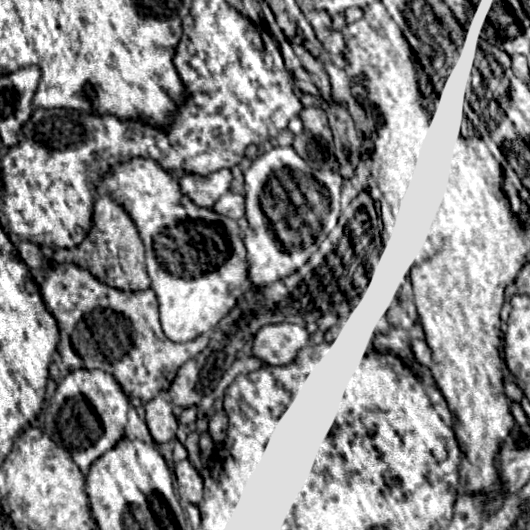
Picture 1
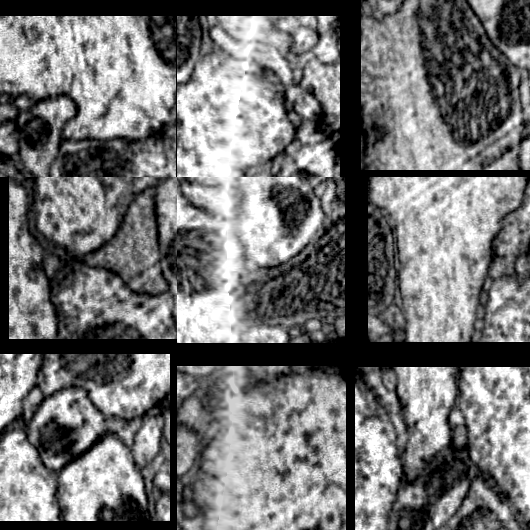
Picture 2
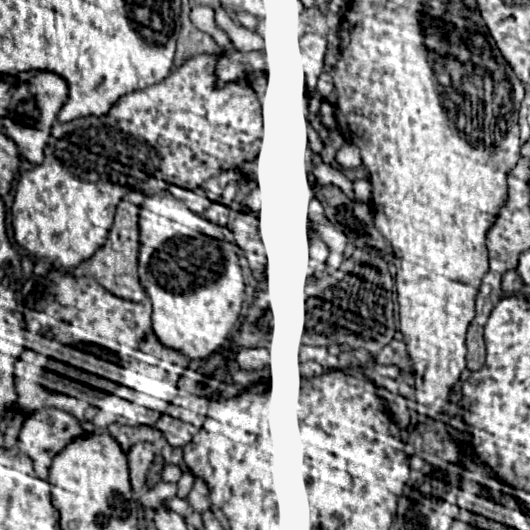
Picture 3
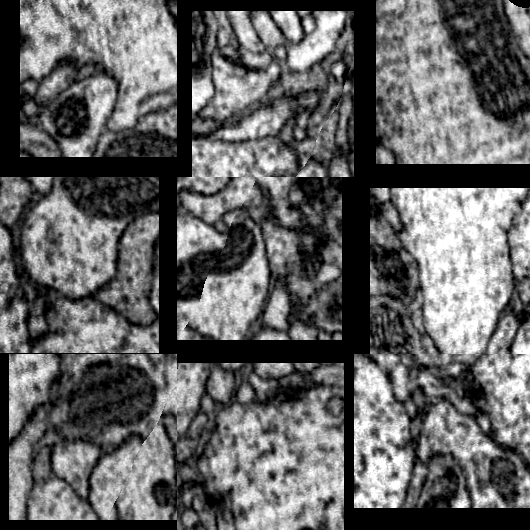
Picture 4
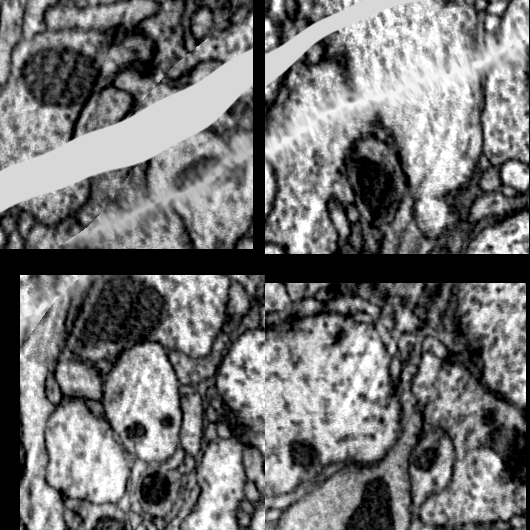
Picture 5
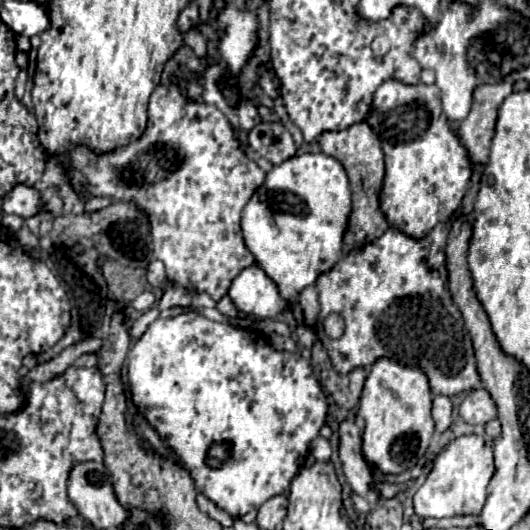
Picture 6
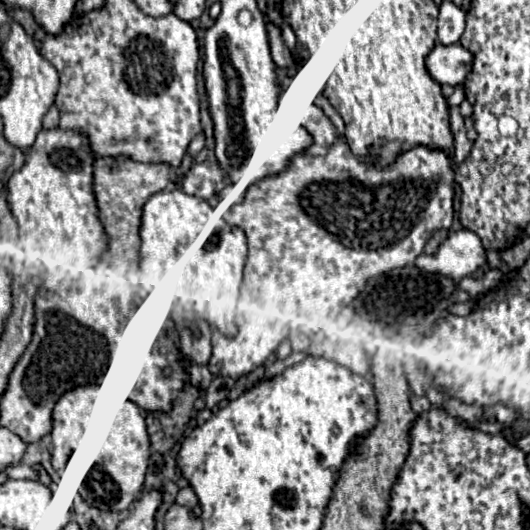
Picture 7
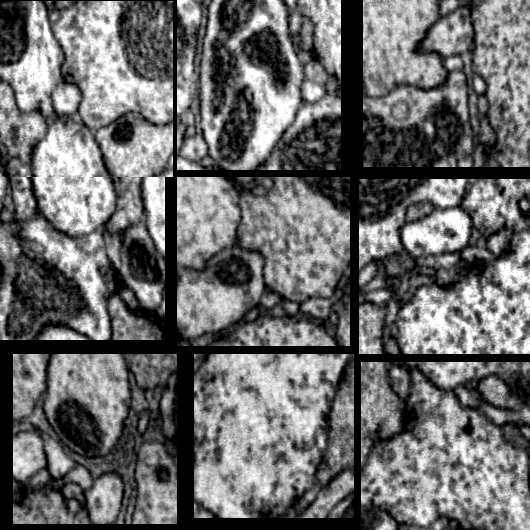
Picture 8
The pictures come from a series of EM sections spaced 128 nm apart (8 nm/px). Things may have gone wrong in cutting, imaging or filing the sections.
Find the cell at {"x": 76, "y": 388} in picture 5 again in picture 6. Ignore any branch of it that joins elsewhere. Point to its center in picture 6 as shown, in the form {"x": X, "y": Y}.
{"x": 478, "y": 408}

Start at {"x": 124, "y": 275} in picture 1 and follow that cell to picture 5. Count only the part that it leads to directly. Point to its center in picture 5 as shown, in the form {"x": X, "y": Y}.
{"x": 98, "y": 118}

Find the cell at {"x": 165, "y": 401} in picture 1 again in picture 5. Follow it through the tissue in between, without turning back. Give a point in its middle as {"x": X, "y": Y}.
{"x": 192, "y": 403}

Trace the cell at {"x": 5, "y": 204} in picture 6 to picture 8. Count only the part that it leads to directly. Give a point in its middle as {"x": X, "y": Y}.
{"x": 446, "y": 230}

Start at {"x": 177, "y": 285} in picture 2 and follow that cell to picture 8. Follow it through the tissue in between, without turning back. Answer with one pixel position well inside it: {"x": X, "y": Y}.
{"x": 195, "y": 211}

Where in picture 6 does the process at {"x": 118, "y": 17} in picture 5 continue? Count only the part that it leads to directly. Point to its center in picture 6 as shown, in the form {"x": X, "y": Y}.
{"x": 488, "y": 44}

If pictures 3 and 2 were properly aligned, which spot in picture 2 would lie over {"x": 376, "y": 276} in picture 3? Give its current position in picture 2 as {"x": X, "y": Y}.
{"x": 376, "y": 246}

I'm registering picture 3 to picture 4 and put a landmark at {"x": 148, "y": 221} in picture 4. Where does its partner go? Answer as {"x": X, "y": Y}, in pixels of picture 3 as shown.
{"x": 140, "y": 188}

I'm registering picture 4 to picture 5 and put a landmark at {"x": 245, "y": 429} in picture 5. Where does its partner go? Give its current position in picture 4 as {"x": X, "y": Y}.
{"x": 219, "y": 508}

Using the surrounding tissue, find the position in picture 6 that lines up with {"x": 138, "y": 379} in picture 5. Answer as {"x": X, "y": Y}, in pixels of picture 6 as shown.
{"x": 397, "y": 409}

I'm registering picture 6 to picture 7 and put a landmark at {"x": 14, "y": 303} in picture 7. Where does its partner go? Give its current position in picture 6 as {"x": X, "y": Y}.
{"x": 475, "y": 265}

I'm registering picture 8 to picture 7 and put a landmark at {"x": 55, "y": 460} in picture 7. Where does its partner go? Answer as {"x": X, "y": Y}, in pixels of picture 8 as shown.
{"x": 56, "y": 424}

